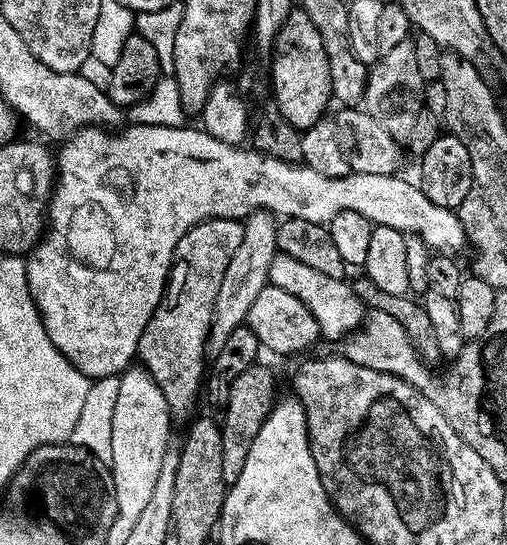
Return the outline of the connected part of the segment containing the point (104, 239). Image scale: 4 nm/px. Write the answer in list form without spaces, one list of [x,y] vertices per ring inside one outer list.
[[[130,124],[128,128],[122,128],[120,131],[110,131],[105,127],[79,129],[60,146],[60,149],[62,149],[61,153],[59,149],[59,176],[56,178],[49,199],[47,228],[41,240],[33,246],[24,262],[27,279],[29,280],[29,290],[37,309],[41,313],[40,321],[45,325],[45,336],[51,339],[51,343],[55,343],[56,349],[64,358],[67,358],[76,369],[83,371],[91,379],[118,376],[134,364],[139,339],[143,335],[155,307],[160,303],[161,296],[165,293],[165,282],[169,280],[169,266],[173,263],[173,252],[179,243],[179,239],[183,239],[183,235],[187,235],[187,231],[191,231],[191,227],[195,227],[201,221],[208,221],[210,217],[223,217],[241,221],[254,210],[265,209],[281,219],[294,217],[295,219],[307,219],[311,223],[325,225],[331,219],[335,219],[335,215],[339,215],[339,211],[359,211],[359,215],[363,215],[374,225],[386,225],[387,227],[395,227],[403,234],[415,233],[419,235],[429,244],[430,250],[453,251],[449,249],[466,248],[465,228],[456,212],[431,203],[431,199],[427,199],[427,195],[423,195],[421,188],[414,182],[412,185],[411,182],[404,181],[401,175],[388,177],[387,175],[371,175],[370,173],[355,173],[352,171],[346,177],[319,175],[319,171],[315,171],[310,165],[269,157],[266,153],[259,153],[252,147],[223,143],[200,127],[185,129],[186,127],[181,125],[163,127],[162,125]]]

